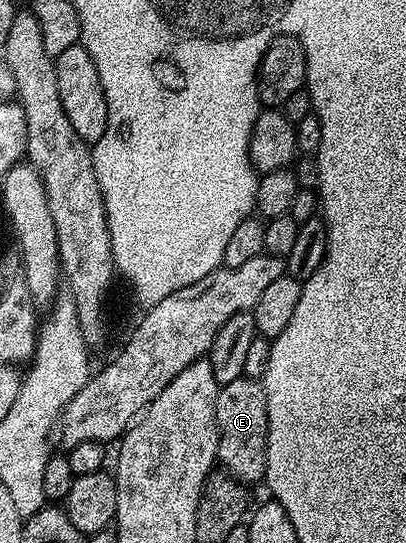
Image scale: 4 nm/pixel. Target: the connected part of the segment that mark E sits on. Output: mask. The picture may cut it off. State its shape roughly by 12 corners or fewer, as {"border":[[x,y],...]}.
{"border":[[241,377],[216,398],[219,466],[260,483],[268,456],[263,382]]}

